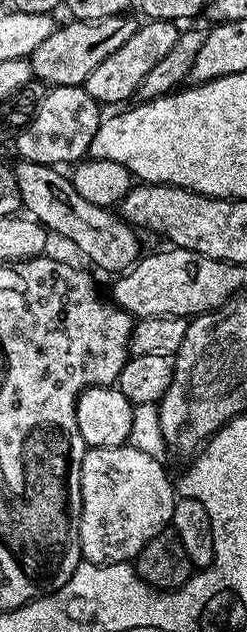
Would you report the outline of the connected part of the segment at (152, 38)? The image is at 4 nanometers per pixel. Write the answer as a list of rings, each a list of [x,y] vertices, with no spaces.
[[[173,21],[143,24],[138,32],[132,35],[132,39],[128,43],[124,43],[124,47],[116,47],[116,51],[112,51],[112,55],[108,55],[108,59],[102,60],[100,67],[94,68],[92,75],[86,80],[85,88],[89,89],[99,106],[121,106],[122,100],[126,101],[137,94],[140,83],[144,83],[144,75],[148,71],[152,71],[152,67],[156,63],[160,63],[160,59],[164,55],[168,55],[168,51],[172,51],[172,47],[176,47],[179,32],[179,26]]]

